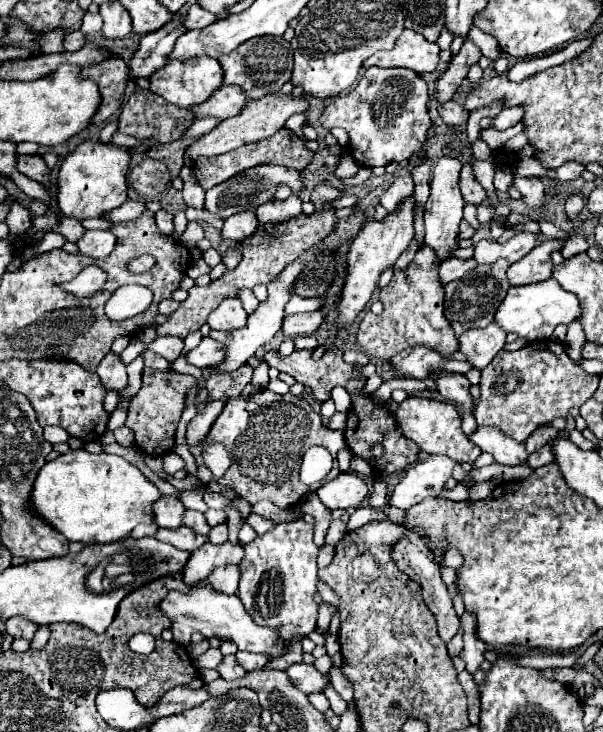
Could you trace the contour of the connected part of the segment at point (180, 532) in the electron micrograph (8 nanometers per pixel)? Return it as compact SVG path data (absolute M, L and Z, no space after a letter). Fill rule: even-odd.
M180 526L178 530L158 528L158 532L154 534L154 538L156 538L156 540L162 540L162 542L168 542L168 544L180 548L180 550L188 550L188 552L200 548L200 546L206 542L204 536L192 532L188 526Z

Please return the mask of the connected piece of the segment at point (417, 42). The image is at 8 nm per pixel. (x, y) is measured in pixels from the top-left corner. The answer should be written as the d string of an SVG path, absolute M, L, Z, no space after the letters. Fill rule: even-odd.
M404 30L392 50L372 54L364 66L380 68L410 68L418 74L434 72L440 62L440 48L436 42L428 42L424 36L412 30Z

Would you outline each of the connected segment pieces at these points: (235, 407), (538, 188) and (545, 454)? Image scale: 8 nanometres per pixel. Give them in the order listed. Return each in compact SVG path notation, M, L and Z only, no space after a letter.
M260 390L250 394L248 398L238 396L228 400L204 444L190 448L190 452L198 462L198 478L204 484L212 478L212 472L204 464L202 452L206 446L214 442L224 444L232 458L230 468L218 482L222 486L232 488L238 496L242 496L250 504L256 504L260 500L272 500L272 504L276 504L278 508L296 506L306 494L318 488L318 486L306 486L298 478L302 456L310 446L320 444L328 448L332 456L336 456L342 448L346 448L344 432L330 430L328 426L324 426L322 416L316 414L304 398L294 394L282 396L272 390Z
M516 176L512 180L512 186L516 190L520 190L522 200L524 200L526 206L542 208L542 204L544 204L544 186L542 186L540 178L520 178L520 176Z
M546 444L546 446L544 446L544 448L540 448L538 452L530 454L530 456L528 456L528 460L526 460L526 464L528 464L528 466L532 466L532 468L538 468L538 466L546 466L546 464L550 464L550 462L554 462L552 444Z

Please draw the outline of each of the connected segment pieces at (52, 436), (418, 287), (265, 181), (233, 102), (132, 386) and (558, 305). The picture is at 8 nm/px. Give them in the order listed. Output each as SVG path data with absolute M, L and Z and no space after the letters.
M46 426L44 428L44 440L48 440L50 444L56 444L56 442L68 442L70 434L60 428L60 426Z
M416 252L414 262L402 272L396 272L386 288L382 288L380 302L384 304L382 314L364 314L358 332L356 348L368 356L388 360L411 346L428 346L450 358L458 352L458 340L444 316L444 286L438 280L436 252Z
M258 164L256 168L248 168L248 172L240 172L240 176L232 176L232 180L224 180L224 184L210 188L206 192L206 206L204 208L220 218L228 218L232 214L246 212L250 208L256 210L260 204L274 200L274 194L276 194L280 184L288 184L292 188L292 194L298 196L298 190L302 190L304 180L302 180L302 174L298 170L292 170L292 168L286 170L286 168L280 168L276 164Z
M222 86L204 104L196 104L190 110L196 118L224 120L228 116L236 116L248 100L250 98L246 98L238 86Z
M143 353L138 358L128 364L128 388L126 388L126 396L132 398L138 390L140 390L140 374L144 368Z
M544 280L538 284L526 284L526 286L510 286L508 296L500 304L494 316L494 324L504 328L504 332L514 332L520 338L544 340L552 336L552 330L558 324L570 324L572 320L578 320L580 316L580 302L572 292L566 292L556 280Z

